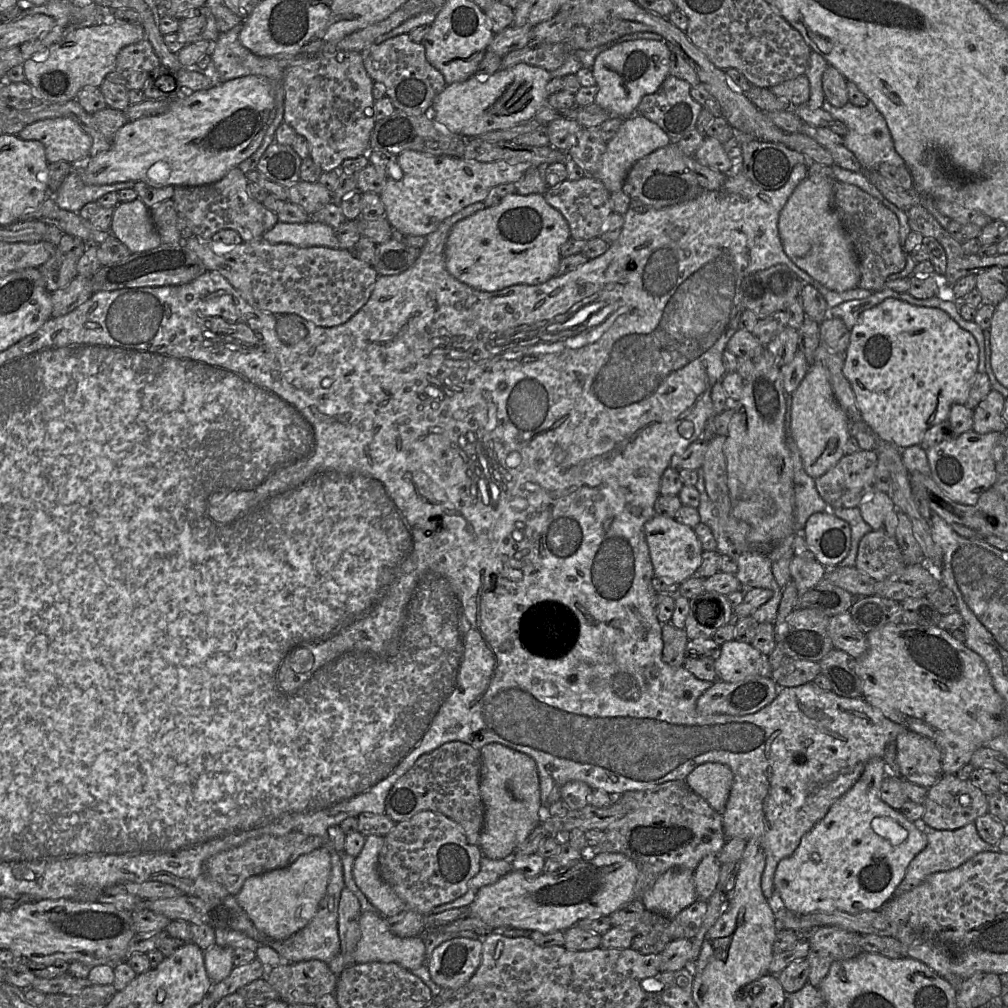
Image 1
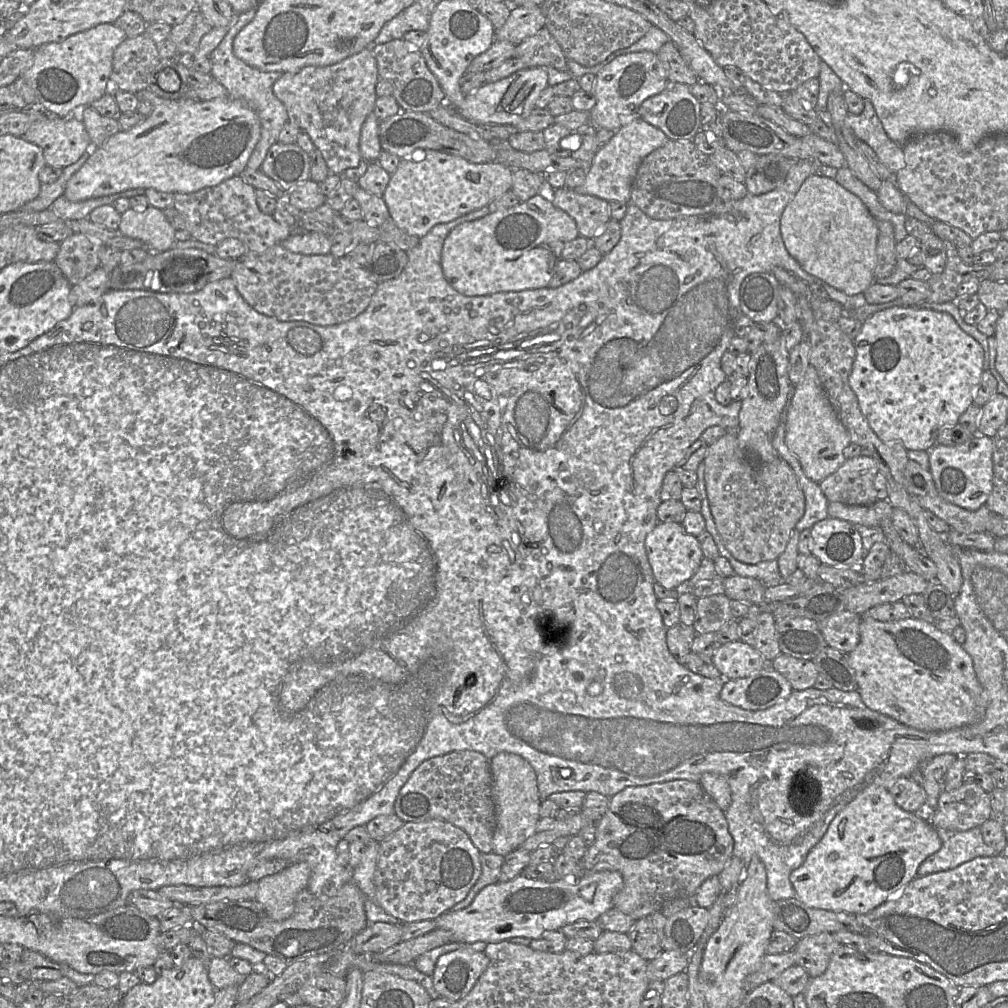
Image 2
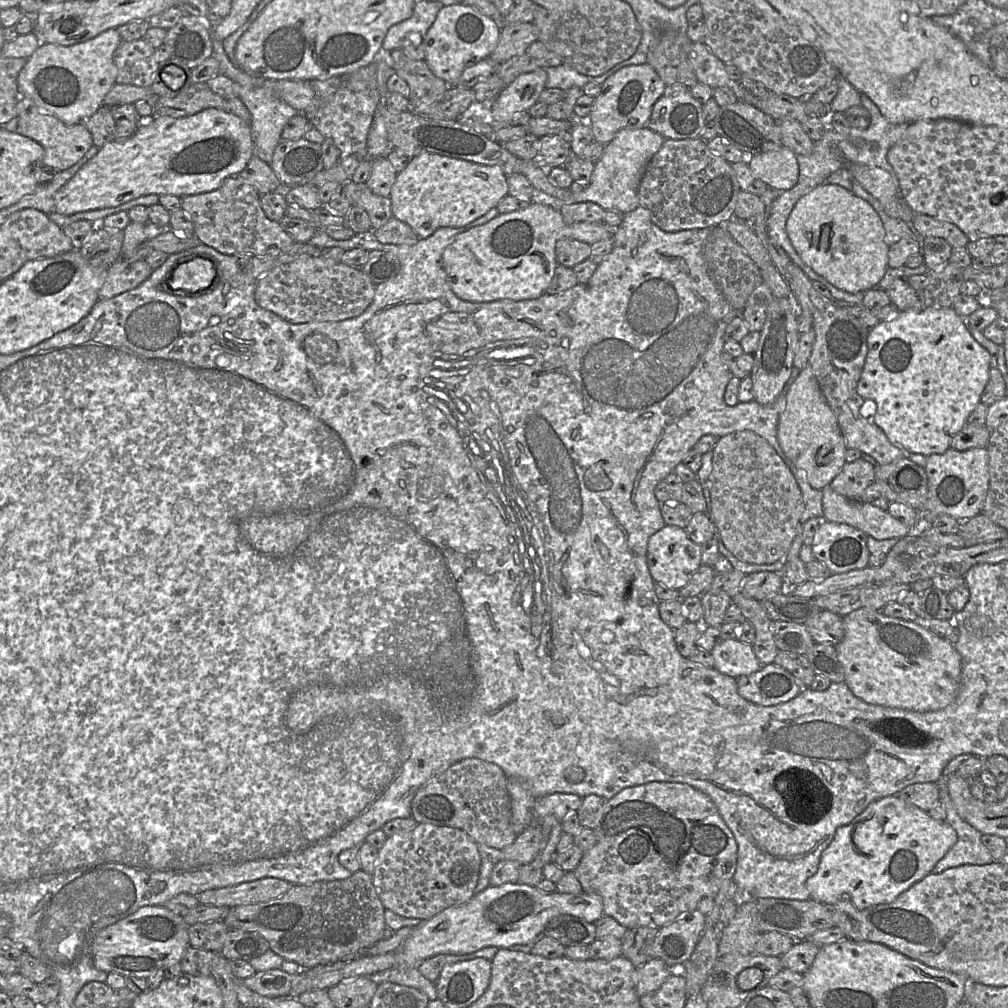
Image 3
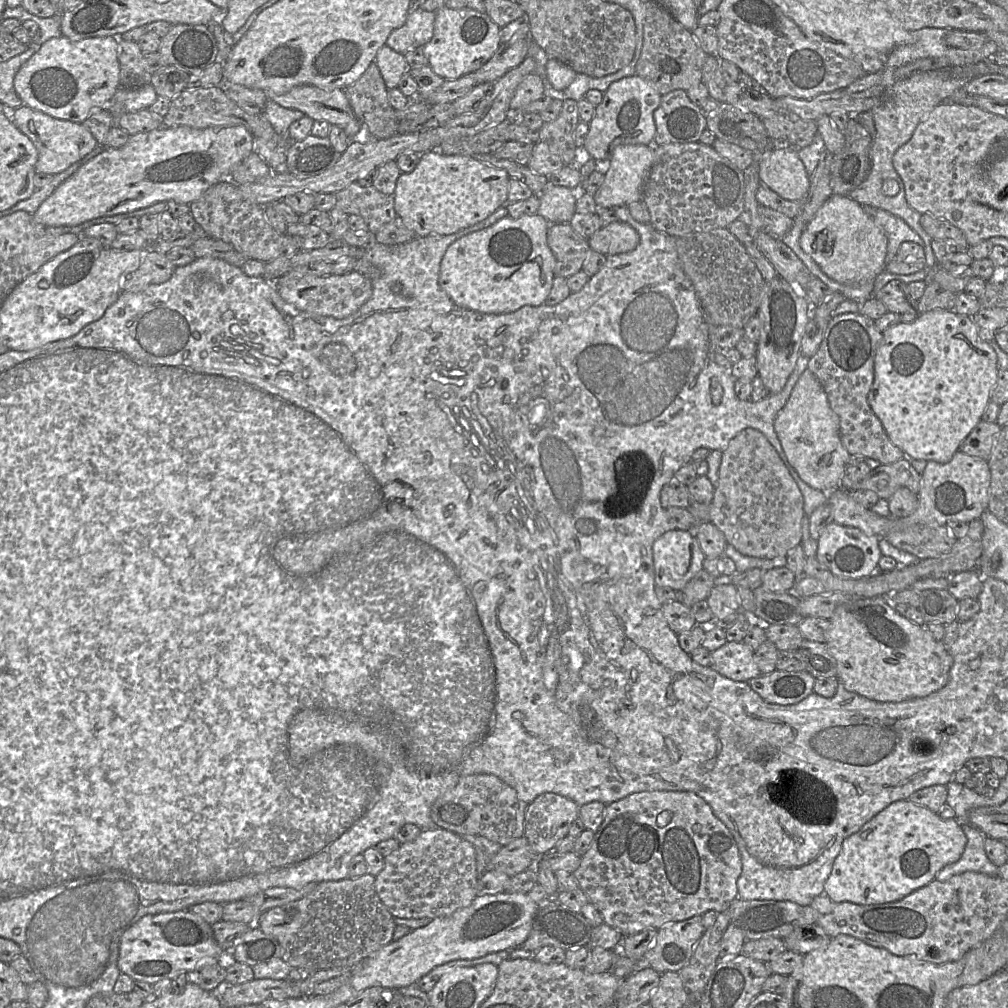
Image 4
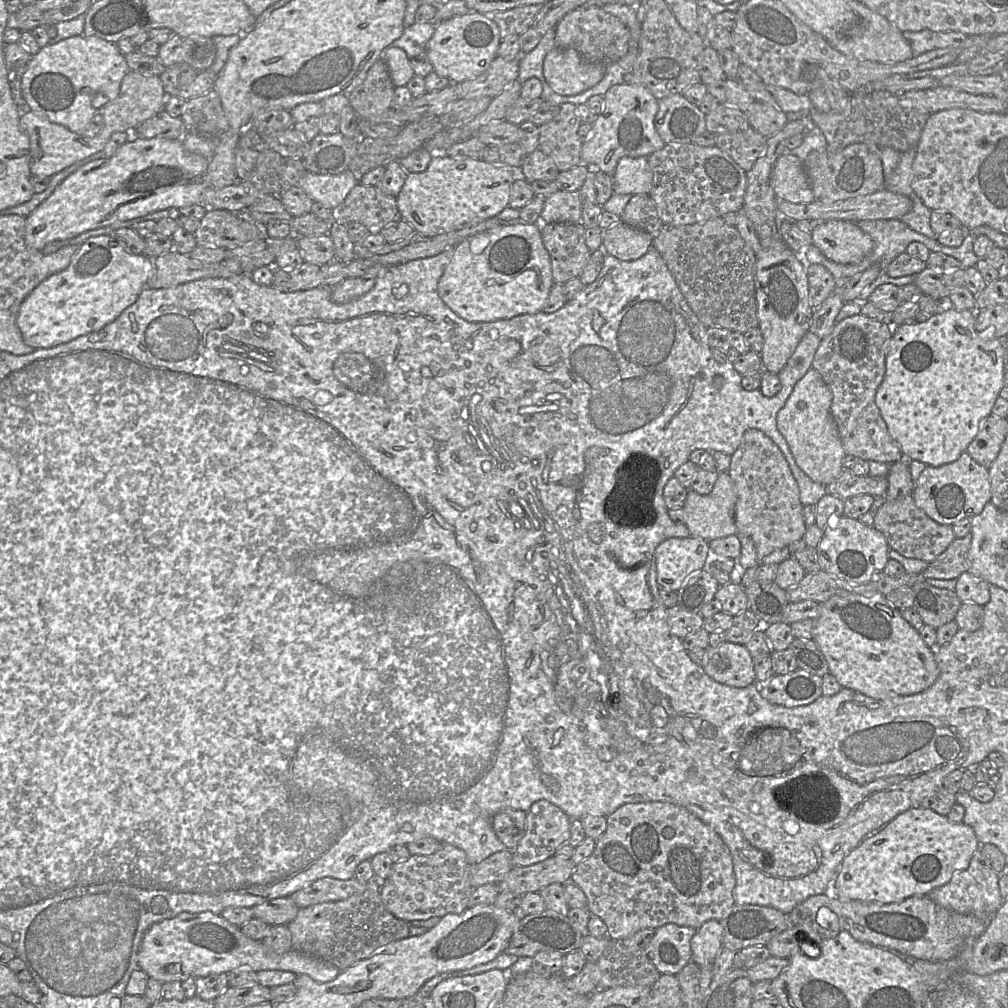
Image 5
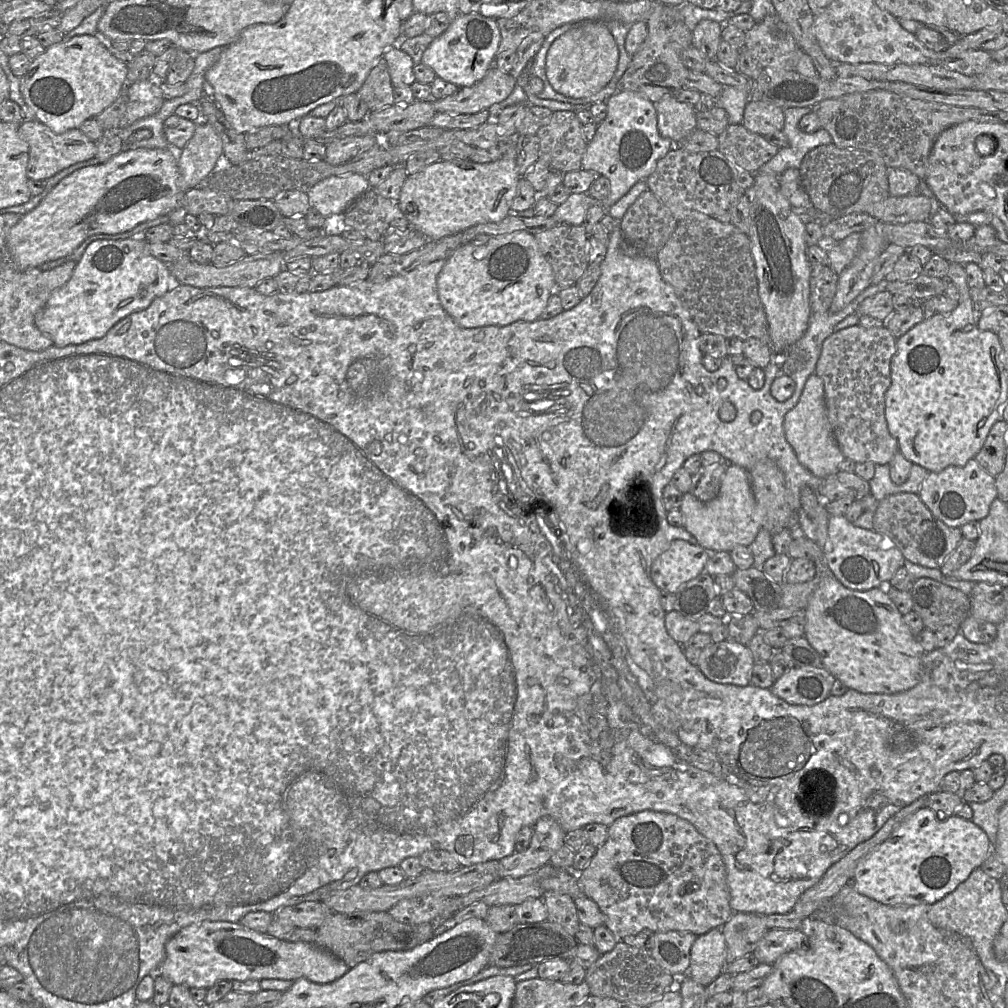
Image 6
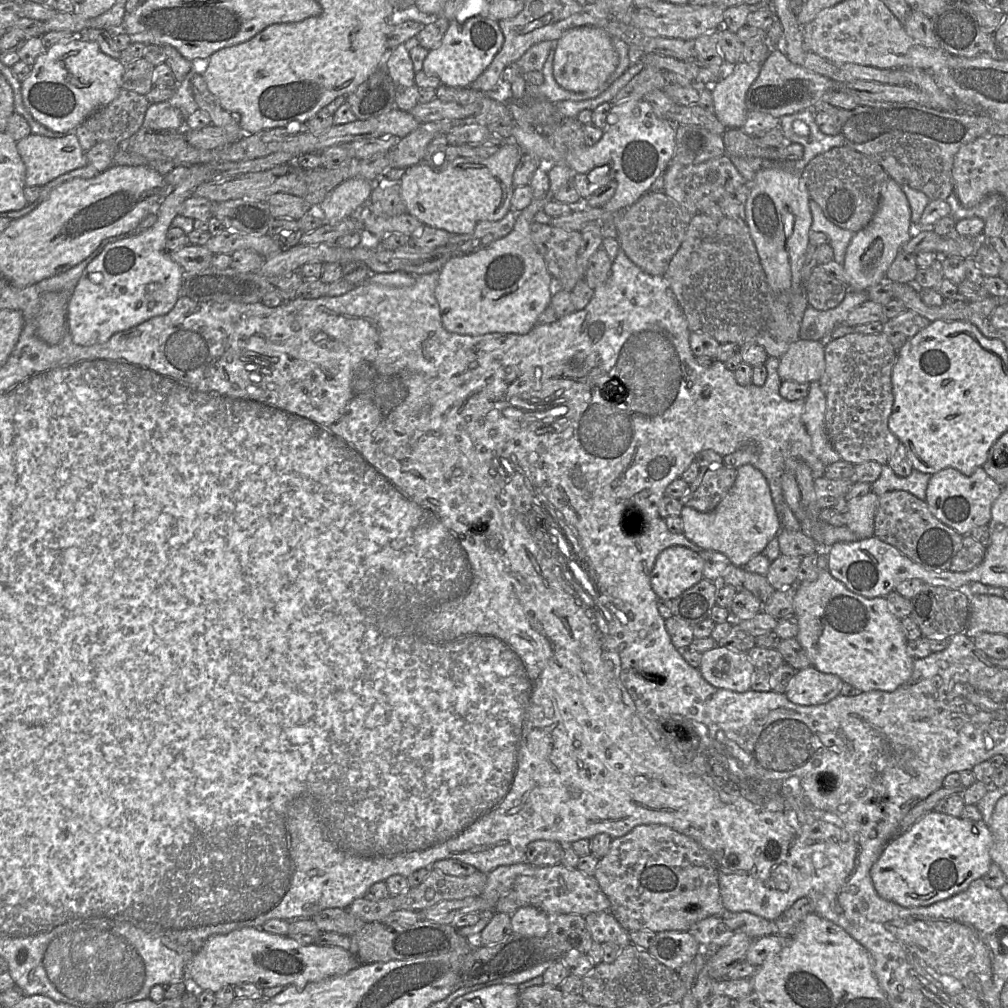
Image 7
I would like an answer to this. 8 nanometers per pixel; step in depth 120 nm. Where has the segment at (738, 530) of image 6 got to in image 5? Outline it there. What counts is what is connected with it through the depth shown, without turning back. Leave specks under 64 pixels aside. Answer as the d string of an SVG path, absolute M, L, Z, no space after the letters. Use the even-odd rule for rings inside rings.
M728 472L718 474L712 491L707 495L689 489L683 509L685 525L691 536L711 541L737 535L736 501L736 489Z

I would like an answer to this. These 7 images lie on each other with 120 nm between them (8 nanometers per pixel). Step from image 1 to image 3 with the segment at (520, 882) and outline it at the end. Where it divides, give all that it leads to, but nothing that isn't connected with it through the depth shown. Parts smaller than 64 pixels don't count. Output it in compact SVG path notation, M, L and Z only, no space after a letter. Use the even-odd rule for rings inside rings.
M521 883L488 886L466 903L444 909L413 928L411 936L396 952L397 965L392 968L418 967L425 959L438 954L469 954L484 947L509 948L517 944L532 945L555 917L569 914L589 923L603 916L602 898L596 894L544 892Z

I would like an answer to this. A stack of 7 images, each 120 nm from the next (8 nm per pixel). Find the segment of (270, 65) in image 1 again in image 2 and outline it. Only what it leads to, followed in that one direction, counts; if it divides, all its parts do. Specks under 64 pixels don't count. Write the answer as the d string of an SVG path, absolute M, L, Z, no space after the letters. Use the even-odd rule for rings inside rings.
M252 8L251 10L238 15L238 21L230 27L221 43L211 53L210 59L212 62L212 70L210 74L227 89L231 98L244 102L257 113L261 123L261 136L248 160L246 168L258 170L265 160L270 147L278 142L279 133L284 124L289 120L289 117L286 107L276 97L273 91L275 82L283 75L283 73L279 71L260 71L238 59L233 52L236 36L253 20L256 12L257 8Z

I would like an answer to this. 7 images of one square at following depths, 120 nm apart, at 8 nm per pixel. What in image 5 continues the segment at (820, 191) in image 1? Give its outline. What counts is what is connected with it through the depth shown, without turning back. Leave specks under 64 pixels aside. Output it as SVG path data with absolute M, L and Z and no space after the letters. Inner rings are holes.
M845 220L821 222L811 232L812 245L836 263L860 262L873 248L872 238L857 223Z

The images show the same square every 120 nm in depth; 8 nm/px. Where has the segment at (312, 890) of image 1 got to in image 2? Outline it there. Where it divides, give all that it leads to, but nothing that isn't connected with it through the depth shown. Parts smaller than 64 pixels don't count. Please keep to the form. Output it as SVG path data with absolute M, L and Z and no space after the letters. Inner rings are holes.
M307 862L288 865L284 870L258 881L259 888L255 900L275 921L289 918L295 909L298 892L308 888L311 868Z

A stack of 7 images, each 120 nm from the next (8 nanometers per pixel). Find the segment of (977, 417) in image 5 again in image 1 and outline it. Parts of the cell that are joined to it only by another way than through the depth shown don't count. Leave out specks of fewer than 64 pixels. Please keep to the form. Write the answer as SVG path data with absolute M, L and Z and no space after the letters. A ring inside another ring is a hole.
M887 298L862 312L851 329L849 345L844 353L843 374L851 384L862 420L882 440L904 449L919 445L931 426L947 420L952 405L965 405L978 373L978 354L974 336L962 329L945 311Z

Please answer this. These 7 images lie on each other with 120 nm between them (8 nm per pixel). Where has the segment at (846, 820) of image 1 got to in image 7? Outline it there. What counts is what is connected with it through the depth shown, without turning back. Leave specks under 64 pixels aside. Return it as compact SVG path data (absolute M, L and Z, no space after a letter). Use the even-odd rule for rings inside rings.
M930 811L908 830L891 839L883 848L870 870L878 895L903 907L925 907L946 900L964 890L976 879L982 878L992 863L993 836L990 827L981 821Z

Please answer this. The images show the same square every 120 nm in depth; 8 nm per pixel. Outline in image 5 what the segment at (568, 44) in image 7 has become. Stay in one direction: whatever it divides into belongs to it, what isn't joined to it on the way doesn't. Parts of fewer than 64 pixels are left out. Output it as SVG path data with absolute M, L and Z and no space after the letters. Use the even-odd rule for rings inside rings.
M556 46L544 59L543 75L555 93L573 96L597 85L606 66L584 59L575 49Z

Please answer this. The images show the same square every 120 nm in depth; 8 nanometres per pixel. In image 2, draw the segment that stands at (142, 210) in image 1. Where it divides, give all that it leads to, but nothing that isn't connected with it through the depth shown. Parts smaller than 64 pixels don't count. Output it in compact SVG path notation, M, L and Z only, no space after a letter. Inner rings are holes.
M149 206L142 212L133 207L121 214L119 230L126 236L142 241L149 252L163 252L174 247L175 229L164 212Z

